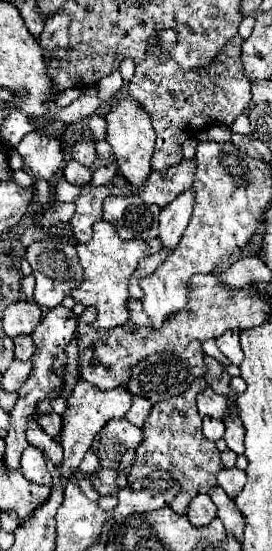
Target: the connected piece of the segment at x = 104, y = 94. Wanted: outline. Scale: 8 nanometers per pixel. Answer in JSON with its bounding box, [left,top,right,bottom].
[98,68,122,104]

